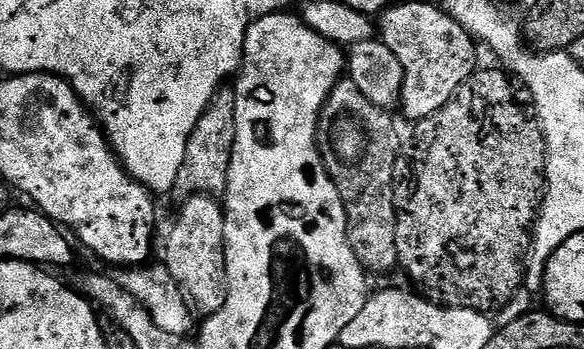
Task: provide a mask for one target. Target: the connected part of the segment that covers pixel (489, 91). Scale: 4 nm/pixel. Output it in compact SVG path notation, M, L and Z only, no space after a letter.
M477 68L466 79L466 83L462 83L462 87L454 91L446 107L434 111L434 115L426 119L415 122L416 142L412 145L412 161L416 164L416 190L405 205L403 202L396 215L396 259L399 268L401 270L404 268L409 279L417 285L415 288L435 305L444 305L447 309L473 309L487 314L499 310L514 294L521 292L526 272L526 258L532 248L533 229L544 200L546 188L544 168L548 162L548 144L544 142L544 132L536 119L536 106L532 104L528 86L518 84L517 78L503 68L495 68Z

